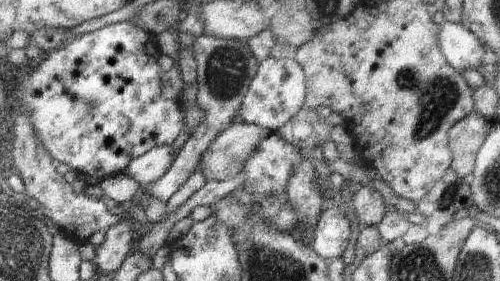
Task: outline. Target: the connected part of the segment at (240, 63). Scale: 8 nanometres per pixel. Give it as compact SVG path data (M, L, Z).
M201 35L194 38L191 47L197 61L197 102L199 107L207 113L207 117L182 145L172 168L147 189L149 194L157 197L159 201L168 202L181 189L181 185L187 183L191 175L199 169L203 154L209 151L213 141L233 125L233 118L239 115L249 86L259 73L260 63L256 57L253 57L247 40L219 39L215 36Z

